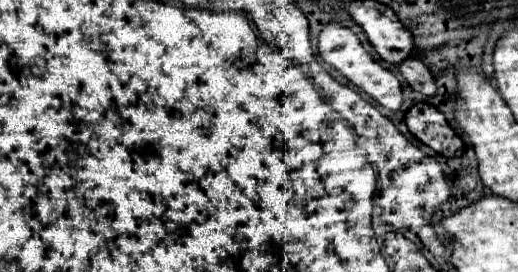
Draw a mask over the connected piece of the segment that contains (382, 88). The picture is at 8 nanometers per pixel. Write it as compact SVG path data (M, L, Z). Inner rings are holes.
M328 23L320 37L318 37L318 51L320 51L320 57L332 65L334 69L338 69L344 77L348 77L356 87L364 89L374 101L378 101L382 107L390 109L390 111L398 111L400 105L402 105L402 85L398 81L398 77L384 69L378 61L374 61L374 57L370 53L364 51L360 39L356 33L352 33L348 27L344 27L342 23Z

